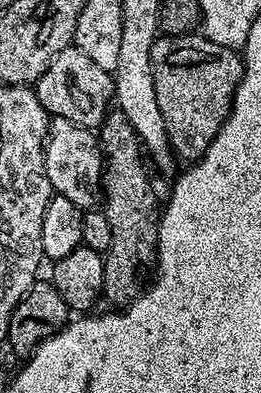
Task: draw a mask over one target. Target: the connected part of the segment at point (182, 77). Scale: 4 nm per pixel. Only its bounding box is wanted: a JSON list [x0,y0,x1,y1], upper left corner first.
[151,33,243,160]

